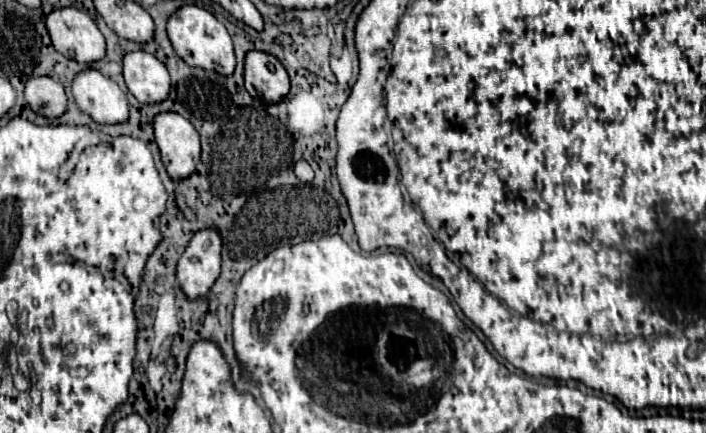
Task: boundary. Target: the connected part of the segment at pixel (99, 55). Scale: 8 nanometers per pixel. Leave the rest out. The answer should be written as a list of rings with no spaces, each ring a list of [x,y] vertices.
[[[65,7],[47,15],[47,31],[53,47],[77,63],[93,63],[105,57],[105,37],[95,21],[79,9]]]

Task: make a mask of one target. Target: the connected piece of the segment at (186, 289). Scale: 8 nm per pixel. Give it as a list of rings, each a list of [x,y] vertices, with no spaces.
[[[213,229],[197,231],[177,263],[177,281],[187,299],[205,295],[221,271],[221,235]]]

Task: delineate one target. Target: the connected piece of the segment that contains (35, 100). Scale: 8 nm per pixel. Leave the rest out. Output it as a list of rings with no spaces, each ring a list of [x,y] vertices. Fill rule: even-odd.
[[[51,77],[29,79],[25,85],[25,101],[37,115],[47,119],[61,117],[67,111],[65,89]]]

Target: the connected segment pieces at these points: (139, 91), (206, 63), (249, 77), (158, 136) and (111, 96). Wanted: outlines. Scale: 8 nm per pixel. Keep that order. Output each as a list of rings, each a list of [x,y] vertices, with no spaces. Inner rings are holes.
[[[127,53],[123,59],[123,75],[127,89],[139,103],[161,103],[169,97],[169,71],[151,53]]]
[[[195,5],[181,7],[167,23],[167,33],[173,43],[175,53],[191,67],[201,67],[209,71],[217,71],[221,75],[233,75],[235,71],[235,53],[233,53],[233,41],[227,33],[227,29],[205,9]]]
[[[251,51],[245,57],[245,89],[253,97],[263,97],[257,101],[279,103],[289,93],[289,75],[277,57]]]
[[[161,113],[155,117],[155,141],[161,151],[163,165],[173,181],[181,181],[195,171],[201,155],[199,133],[185,117],[177,113]]]
[[[87,69],[73,81],[73,97],[79,109],[95,123],[115,125],[129,119],[129,103],[119,85],[95,69]]]

